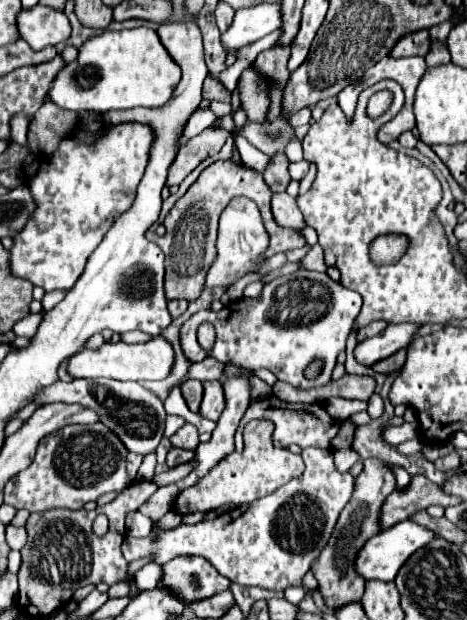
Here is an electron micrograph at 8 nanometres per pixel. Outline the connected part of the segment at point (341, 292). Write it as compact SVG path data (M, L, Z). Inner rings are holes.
M298 270L296 274L274 278L264 284L260 298L242 298L220 312L202 310L194 314L180 330L182 348L192 362L212 356L220 362L234 362L248 370L268 368L278 380L296 388L314 388L330 382L336 356L344 350L346 338L360 314L362 296L334 282L328 274ZM210 322L216 330L216 340L210 350L204 350L196 338L198 326ZM322 360L322 372L314 380L306 380L306 364Z

